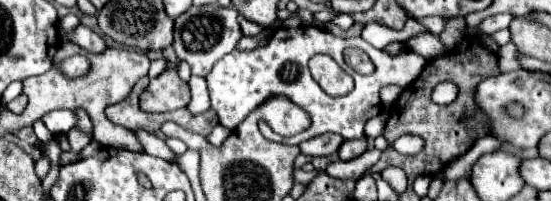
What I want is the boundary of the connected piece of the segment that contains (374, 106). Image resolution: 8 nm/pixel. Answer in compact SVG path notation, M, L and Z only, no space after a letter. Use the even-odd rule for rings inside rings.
M296 27L296 29L276 29L270 37L270 41L264 47L256 47L252 51L240 51L234 49L232 53L228 53L226 57L222 57L214 69L210 71L210 75L206 77L208 83L208 91L210 91L210 101L212 101L212 109L216 111L220 123L228 129L238 127L250 111L258 109L262 103L266 103L272 97L288 97L292 103L302 103L302 109L310 115L310 127L294 137L280 137L278 133L274 133L264 121L260 121L262 125L262 135L270 141L276 143L284 143L284 145L298 145L300 141L312 139L316 135L322 133L338 133L344 139L356 139L364 135L364 125L368 119L376 117L380 113L380 99L378 99L378 91L384 85L404 85L408 87L410 83L414 83L418 79L418 75L424 71L426 59L414 51L402 51L398 55L374 49L370 43L366 43L362 37L354 37L354 39L342 39L332 35L330 31L318 29L318 27ZM346 47L356 47L368 53L368 57L374 61L376 65L376 73L370 77L364 77L360 73L356 73L354 69L350 69L344 61L344 49ZM314 53L326 53L330 57L336 57L336 63L346 69L346 73L356 81L354 91L350 91L344 97L330 97L328 93L322 91L320 85L314 83L314 79L310 79L310 71L308 71L308 59Z

